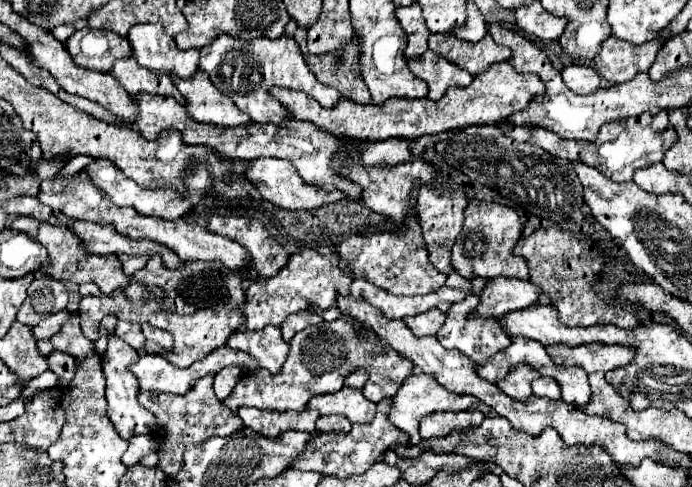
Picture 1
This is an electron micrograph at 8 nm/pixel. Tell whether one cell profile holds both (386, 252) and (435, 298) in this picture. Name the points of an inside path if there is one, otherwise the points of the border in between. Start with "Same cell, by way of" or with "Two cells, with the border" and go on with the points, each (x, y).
Two cells, with the border (353, 279), (361, 278), (368, 280), (368, 282), (372, 282), (377, 287), (383, 288), (385, 291), (391, 292), (396, 296), (429, 294), (445, 285)

